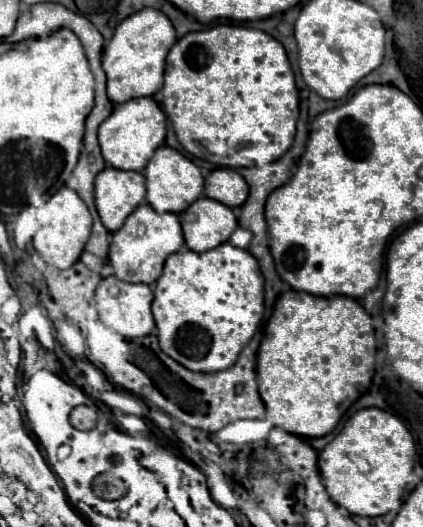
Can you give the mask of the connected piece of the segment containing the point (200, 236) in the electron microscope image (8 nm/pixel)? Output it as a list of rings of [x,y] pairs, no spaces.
[[[201,196],[193,206],[179,214],[185,244],[193,252],[207,252],[227,242],[237,228],[233,210],[217,200]]]

